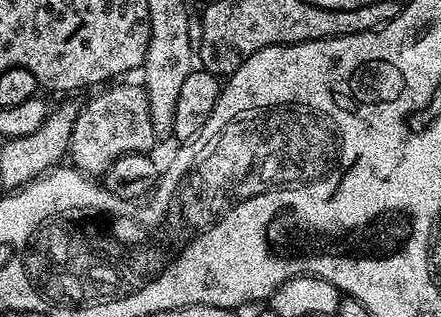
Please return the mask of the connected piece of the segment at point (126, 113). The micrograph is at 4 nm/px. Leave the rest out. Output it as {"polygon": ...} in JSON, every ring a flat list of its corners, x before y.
{"polygon":[[129,81,114,82,93,93,98,95,91,96,85,108,82,106,77,112,69,138,69,155,72,166,85,172,86,176,101,177,97,175,108,172,119,157,152,152,153,142,158,142,159,136,151,125,151,109,144,86,125,82]]}

